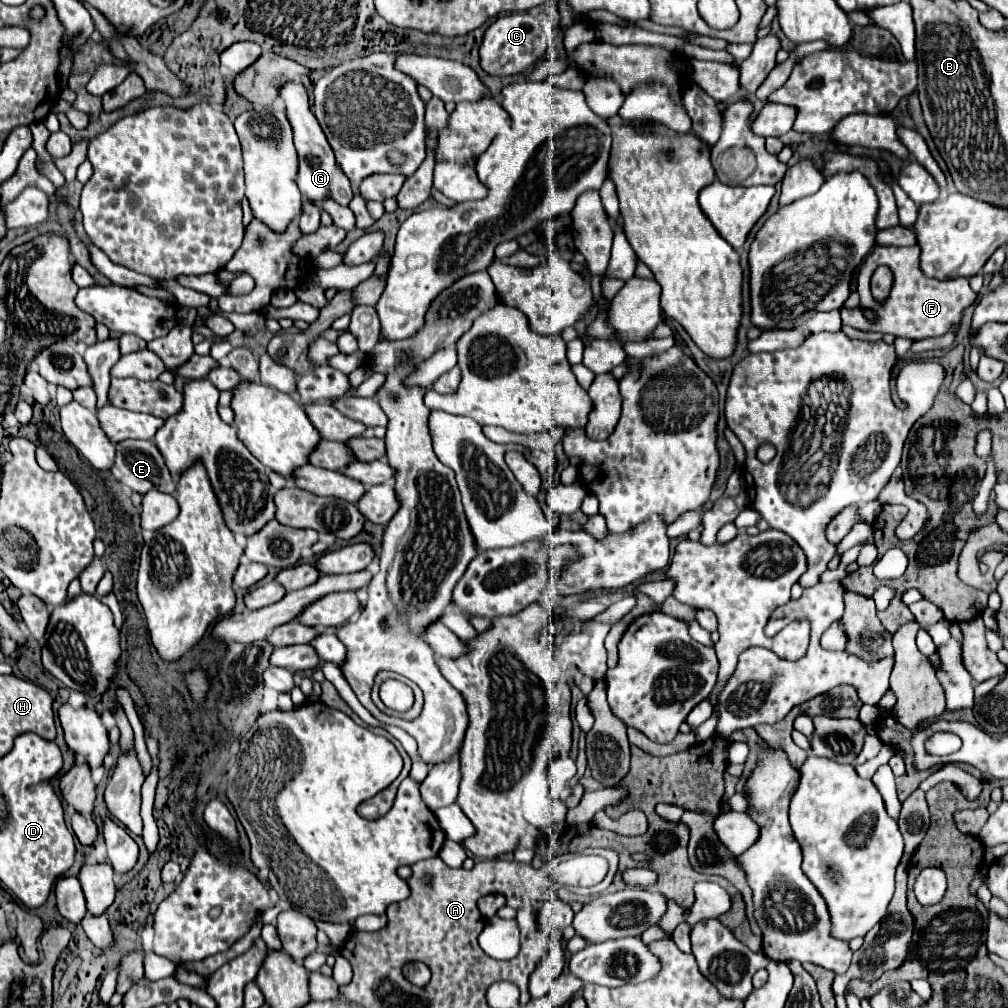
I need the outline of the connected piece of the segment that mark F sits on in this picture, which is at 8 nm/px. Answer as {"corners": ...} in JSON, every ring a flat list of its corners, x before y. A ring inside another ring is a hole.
{"corners":[[919,245,875,247,873,253,867,257,867,261,863,261,863,265,857,271,857,291,861,295,859,307,853,307,853,309,843,307,841,309,843,323,851,325,855,329,863,329,863,331,881,331,881,333,893,333,895,337,909,337,913,341,957,331,961,325,963,311,977,299,977,295,973,293,973,289,969,287,969,279,965,279,965,277,939,281,939,279,931,279,931,277,923,275,923,271,919,267,919,255,921,255],[879,265,891,267,891,271,895,275,891,295,883,305,875,303,875,299,871,295,871,287,869,287,871,275],[865,309,871,309,875,313,875,319,867,319]]}

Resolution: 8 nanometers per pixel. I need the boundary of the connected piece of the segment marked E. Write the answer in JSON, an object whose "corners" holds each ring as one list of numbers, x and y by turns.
{"corners":[[121,441,117,443,117,457,115,457,115,469,113,475,127,485,131,491,137,491,139,495,145,495,147,491,163,491,163,493,173,493,175,481,167,473,167,465,163,465,163,457,159,449,151,441]]}

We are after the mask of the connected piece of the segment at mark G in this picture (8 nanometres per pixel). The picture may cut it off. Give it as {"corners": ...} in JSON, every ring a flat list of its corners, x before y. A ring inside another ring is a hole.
{"corners":[[291,81,281,89,279,97,285,101,287,119,291,121,293,135,295,135,295,147,299,153,299,181,297,181,297,185,299,185,303,199,307,199,313,205,321,205,325,199,333,199,339,205,347,205,353,197,351,183,345,177,339,163,335,161,333,151,325,139,325,133,321,131,315,115,309,109,309,97,307,97,305,87,301,83]]}

